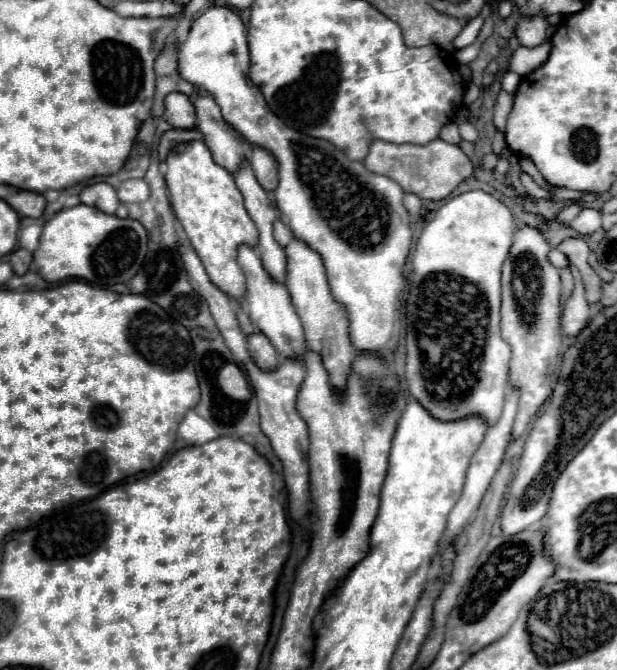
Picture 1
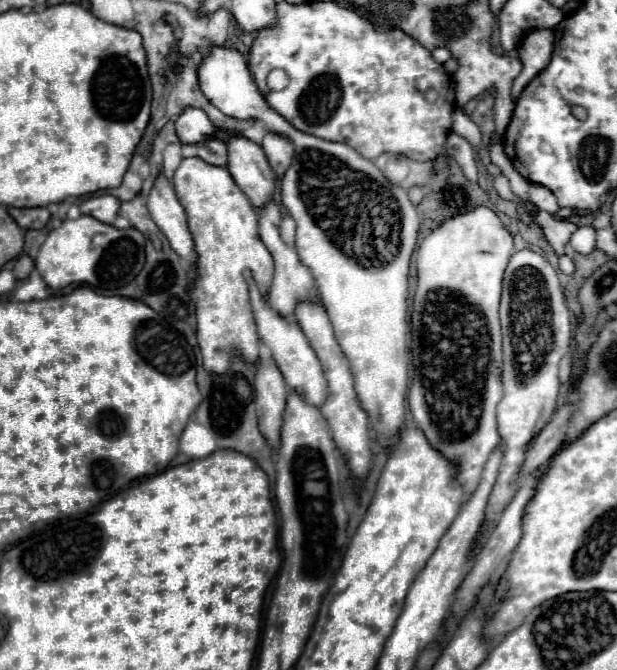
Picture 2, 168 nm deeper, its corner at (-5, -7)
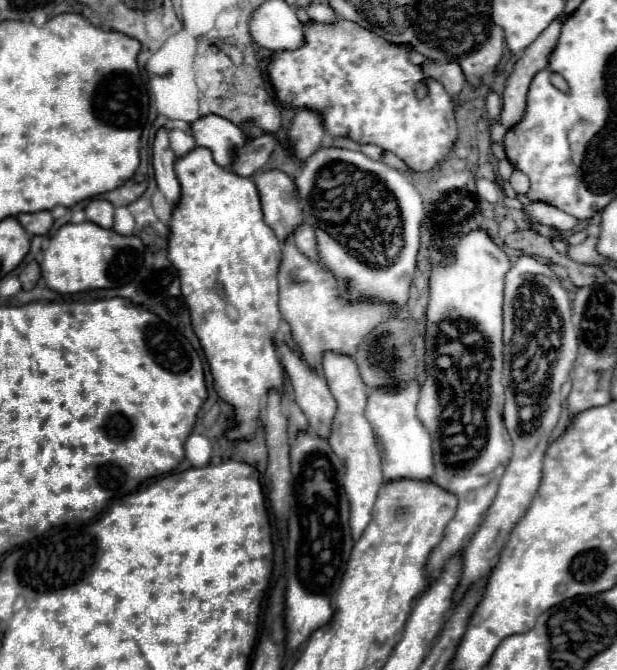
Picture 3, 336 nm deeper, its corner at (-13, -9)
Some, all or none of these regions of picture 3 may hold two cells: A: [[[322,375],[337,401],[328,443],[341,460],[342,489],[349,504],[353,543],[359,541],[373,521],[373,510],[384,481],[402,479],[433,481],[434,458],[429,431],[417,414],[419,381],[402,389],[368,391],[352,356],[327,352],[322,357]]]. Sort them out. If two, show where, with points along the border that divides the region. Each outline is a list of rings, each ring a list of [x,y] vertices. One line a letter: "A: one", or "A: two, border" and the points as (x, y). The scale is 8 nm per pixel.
A: two, border (369, 392), (363, 412), (373, 431), (381, 458), (381, 475), (384, 480)

